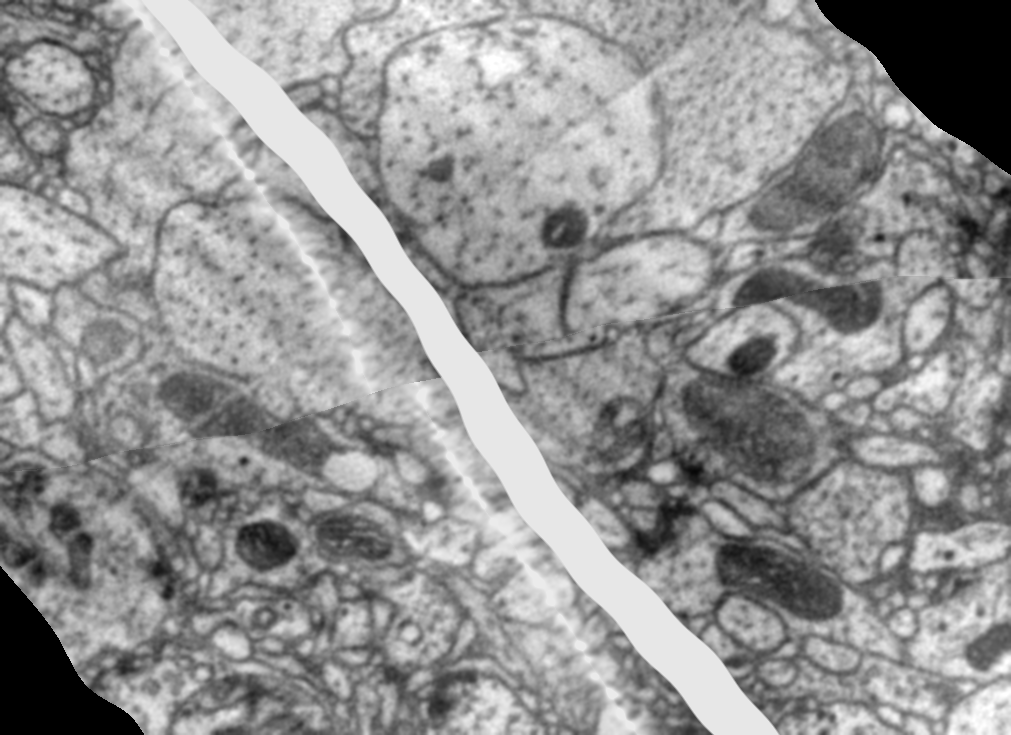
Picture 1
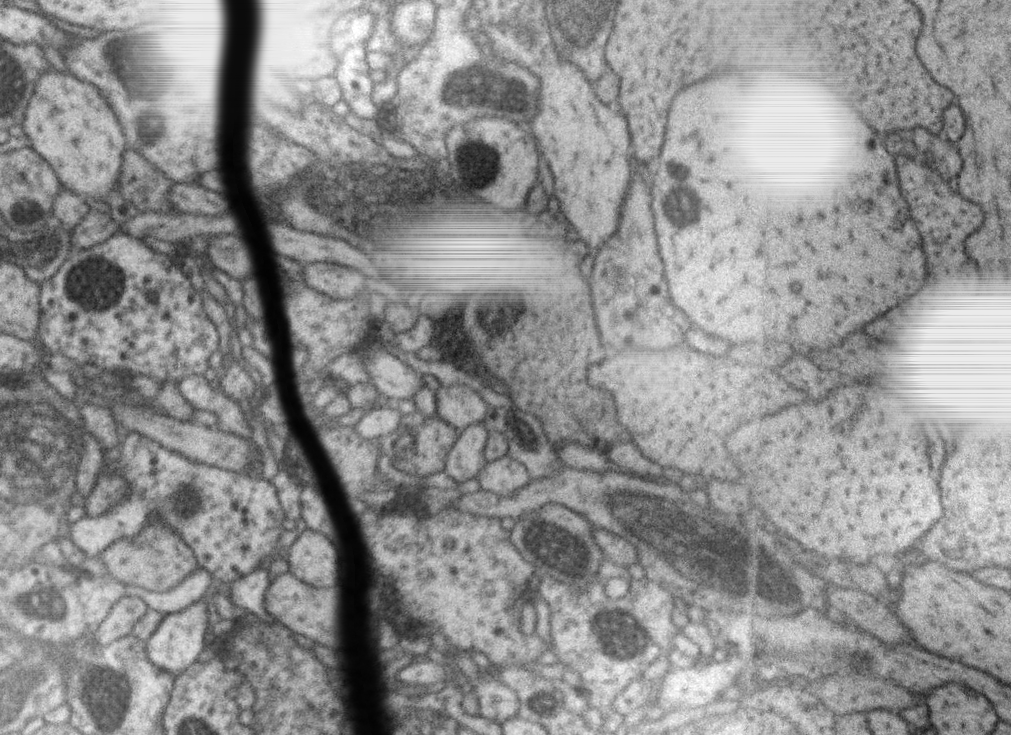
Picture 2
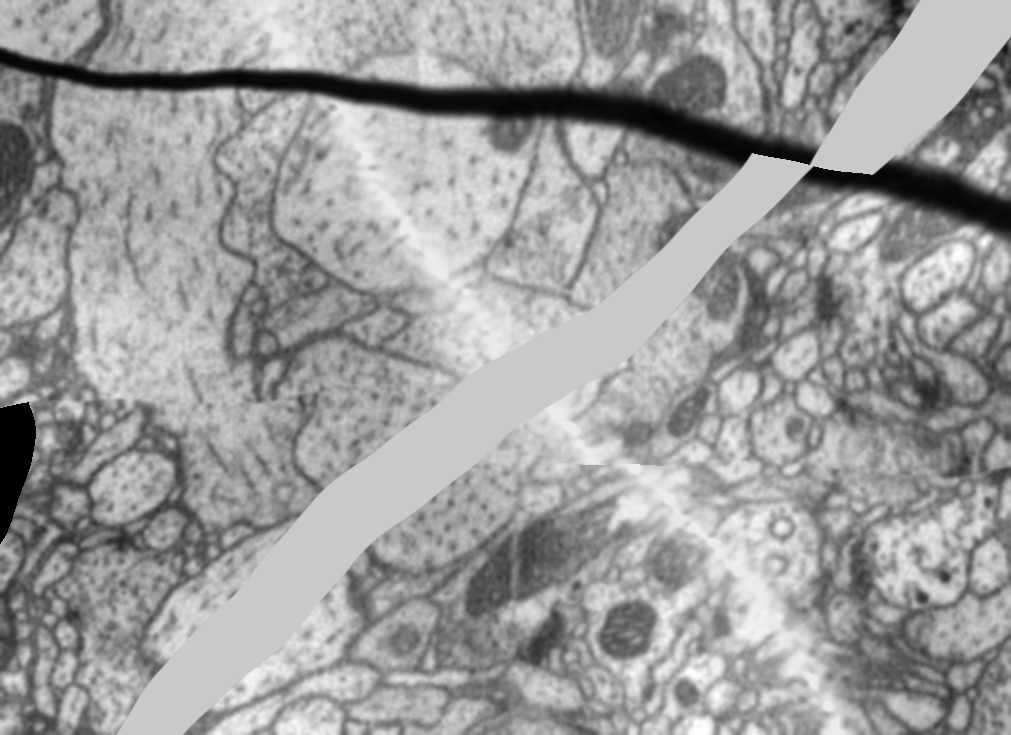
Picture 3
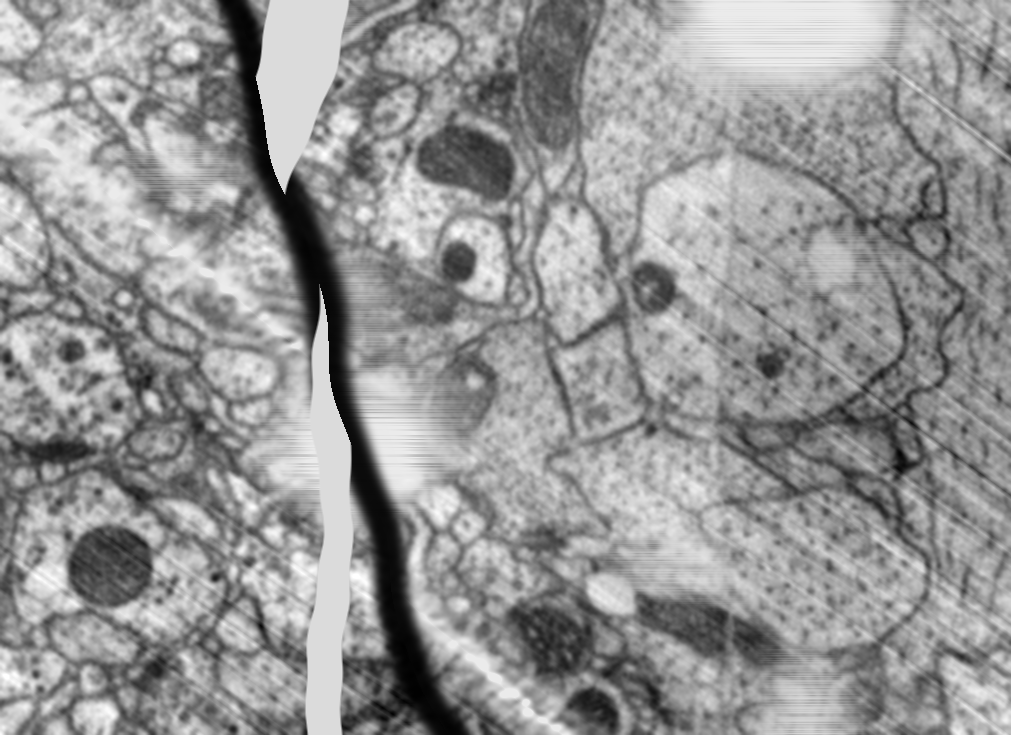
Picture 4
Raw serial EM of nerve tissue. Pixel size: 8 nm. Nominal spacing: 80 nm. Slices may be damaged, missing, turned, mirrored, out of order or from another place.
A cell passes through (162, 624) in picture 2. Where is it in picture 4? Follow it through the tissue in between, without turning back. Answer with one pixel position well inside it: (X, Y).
(94, 718)

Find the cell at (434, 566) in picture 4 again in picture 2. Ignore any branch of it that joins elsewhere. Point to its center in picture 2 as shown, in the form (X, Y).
(462, 460)

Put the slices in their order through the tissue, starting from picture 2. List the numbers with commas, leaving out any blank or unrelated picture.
2, 3, 1, 4

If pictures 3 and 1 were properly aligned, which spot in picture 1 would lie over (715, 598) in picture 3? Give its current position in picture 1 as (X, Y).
(347, 589)

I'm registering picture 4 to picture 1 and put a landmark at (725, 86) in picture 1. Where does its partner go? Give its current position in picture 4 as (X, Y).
(680, 86)

